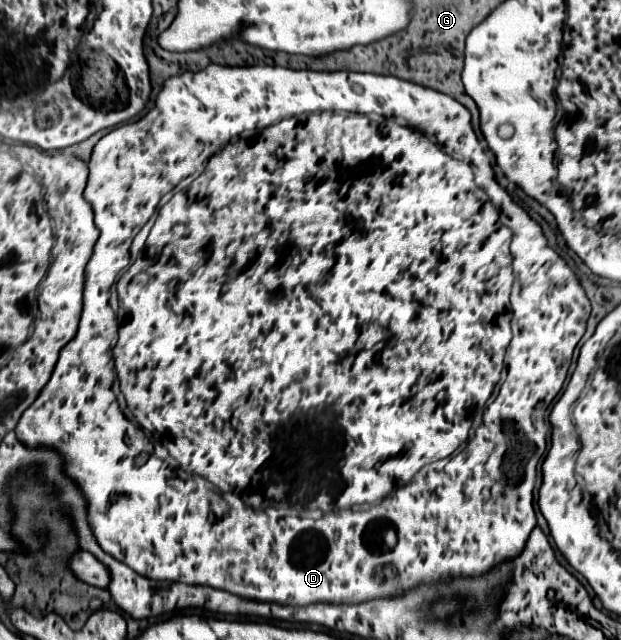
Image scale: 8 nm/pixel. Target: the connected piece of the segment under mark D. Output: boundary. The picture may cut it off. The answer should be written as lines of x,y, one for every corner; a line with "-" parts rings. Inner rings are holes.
208,65
208,67
206,67
206,69
202,69
202,71
196,71
196,73
190,73
190,71
186,71
186,73
182,73
182,75
176,75
176,77
170,77
170,79
166,79
166,81
164,81
164,83
162,83
162,89
160,89
160,93
158,93
158,95
156,95
156,103
154,103
154,107
152,107
152,109
150,109
150,111
148,111
148,113
146,113
146,115
144,115
144,117
142,117
142,119
140,119
140,121
136,121
136,123
126,123
126,125
120,125
120,127
116,127
116,129
112,129
112,131
110,131
110,133
106,133
106,135
104,135
104,137
102,137
102,139
100,139
100,141
98,141
98,143
96,143
96,145
94,145
94,149
92,149
92,155
90,155
90,161
88,161
88,169
90,169
90,175
88,175
88,185
86,185
86,191
84,191
84,197
86,197
86,201
88,201
88,203
90,203
90,205
92,205
92,209
94,209
94,223
96,223
96,227
98,227
98,231
100,231
100,237
98,237
98,241
96,241
96,245
94,245
94,253
92,253
92,257
90,257
90,261
88,261
88,267
86,267
86,287
84,287
84,311
82,311
82,319
80,319
80,327
78,327
78,333
76,333
76,337
74,337
74,339
72,339
72,341
70,341
70,343
68,343
68,345
64,345
64,347
62,347
62,351
60,351
60,359
58,359
58,363
56,363
56,369
54,369
54,373
52,373
52,377
50,377
50,383
48,383
48,385
44,385
44,389
42,389
42,391
40,391
40,395
38,395
38,397
36,397
36,401
34,401
34,403
32,403
32,405
30,405
30,407
28,407
28,409
26,409
26,411
24,411
24,413
22,413
22,417
20,417
20,423
18,423
18,425
16,425
16,435
18,435
18,439
20,439
20,441
22,441
22,443
24,443
24,445
26,445
26,447
38,447
38,445
46,445
46,447
56,447
56,449
58,449
58,451
60,451
60,453
62,453
62,455
64,455
64,459
66,459
66,473
68,473
68,475
70,475
70,477
72,477
72,479
76,479
76,481
78,481
78,485
80,485
80,487
82,487
82,491
84,491
84,497
86,497
86,499
88,499
88,503
90,503
90,525
92,525
92,529
94,529
94,533
96,533
96,539
98,539
98,543
100,543
100,547
102,547
102,549
104,549
104,551
106,551
106,553
110,553
110,555
112,555
112,557
116,557
116,559
120,559
120,561
122,561
122,563
126,563
126,565
128,565
128,567
132,567
132,569
134,569
134,571
136,571
136,573
140,573
140,575
144,575
144,577
150,577
150,579
168,579
168,581
180,581
180,583
200,583
200,585
210,585
210,587
220,587
220,589
222,589
222,591
228,591
228,593
234,593
234,595
240,595
240,597
246,597
246,599
256,599
256,601
276,601
276,603
282,603
282,605
300,605
300,607
302,607
302,605
310,605
310,603
316,603
316,601
326,601
326,603
362,603
362,601
368,601
368,599
374,599
374,597
384,597
384,595
398,595
398,593
402,593
402,591
406,591
406,589
410,589
410,587
414,587
414,585
418,585
418,583
420,583
420,581
426,581
426,583
432,583
432,581
438,581
438,579
450,579
450,577
456,577
456,575
480,575
480,573
484,573
484,571
488,571
488,569
490,569
490,567
494,567
494,565
496,565
496,563
500,563
500,561
504,561
504,559
510,559
510,557
516,557
516,555
518,555
518,553
520,553
520,551
522,551
522,549
524,549
524,543
526,543
526,541
528,541
528,535
530,535
530,531
532,531
532,529
534,529
534,527
536,527
536,515
534,515
534,505
532,505
532,489
534,489
534,481
536,481
536,465
538,465
538,461
540,461
540,457
542,457
542,455
544,455
544,451
546,451
546,425
544,425
544,415
546,415
546,409
548,409
548,407
538,407
538,403
544,403
544,405
550,405
550,403
552,403
552,399
554,399
554,397
556,397
556,395
558,395
558,391
560,391
560,389
562,389
562,383
564,383
564,379
566,379
566,375
568,375
568,369
570,369
570,361
572,361
572,353
574,353
574,347
576,347
576,345
578,345
578,341
580,341
580,339
582,339
582,335
584,335
584,331
586,331
586,321
588,321
588,317
590,317
590,314
591,314
591,310
592,310
592,308
591,308
591,304
590,304
590,301
588,301
588,297
586,297
586,293
584,293
584,289
582,289
582,285
580,285
580,281
578,281
578,277
576,277
576,275
574,275
574,271
572,271
572,269
570,269
570,267
568,267
568,265
566,265
566,261
564,261
564,259
560,259
560,257
558,257
558,255
554,255
554,259
552,259
552,249
550,249
550,247
548,247
548,241
546,241
546,237
544,237
544,233
542,233
542,227
540,227
540,225
538,225
538,223
536,223
536,221
534,221
534,219
532,219
532,217
530,217
530,215
528,215
528,213
526,213
526,210
525,210
525,209
523,209
523,208
522,208
522,207
521,207
521,206
520,206
520,205
518,205
518,204
517,204
517,203
516,203
516,202
515,202
515,201
514,201
514,200
513,200
513,199
512,199
512,197
511,197
511,196
510,196
510,194
509,194
509,193
508,193
508,192
507,192
507,191
506,191
506,190
505,190
505,189
504,189
504,188
503,188
503,187
501,187
501,186
500,186
500,184
499,184
499,183
498,183
498,182
497,182
497,180
496,180
496,177
495,177
495,175
494,175
494,171
493,171
493,169
492,169
492,165
490,165
490,161
489,161
489,159
488,159
488,156
487,156
487,154
486,154
486,152
485,152
485,150
484,150
484,149
482,149
482,148
483,148
483,147
482,147
482,145
481,145
481,143
480,143
480,142
479,142
479,140
478,140
478,138
477,138
477,136
476,136
476,135
474,135
474,129
472,129
472,123
470,123
470,111
468,111
468,109
466,109
466,107
464,107
464,105
462,105
462,103
458,103
458,101
456,101
456,99
452,99
452,97
448,97
448,95
444,95
444,93
440,93
440,91
434,91
434,89
428,89
428,87
422,87
422,85
418,85
418,83
410,83
410,81
404,81
404,79
396,79
396,77
392,77
392,75
374,75
374,73
352,73
352,71
332,71
332,73
326,73
326,71
294,71
294,69
286,69
286,67
278,67
278,65
250,65
250,67
222,67
222,65
-
190,175
198,175
198,177
196,177
196,179
194,179
194,181
192,181
192,183
190,183
190,185
188,185
188,187
186,187
186,189
180,189
180,191
176,191
176,193
174,193
174,197
172,197
172,199
170,199
170,201
168,201
168,209
166,209
166,213
164,213
164,205
162,205
162,209
160,209
160,211
158,211
158,219
156,219
156,223
154,223
154,227
152,227
152,231
150,231
150,235
148,235
148,239
146,239
146,247
144,247
144,251
142,251
142,255
140,255
140,257
138,257
138,259
136,259
136,263
134,263
134,265
132,265
132,267
130,267
130,269
128,269
128,271
126,271
126,273
124,273
124,275
122,275
122,277
120,277
120,281
118,281
118,283
116,283
116,289
118,289
118,301
120,301
120,305
118,305
118,319
120,319
120,327
118,327
118,343
116,343
116,345
115,345
115,347
114,347
114,348
113,348
113,349
112,349
112,341
114,341
114,337
116,337
116,315
114,315
114,311
112,311
112,307
110,307
110,303
108,303
108,299
110,299
110,287
112,287
112,285
114,285
114,281
116,281
116,275
118,275
118,273
120,273
120,269
122,269
122,267
126,267
126,263
128,263
128,261
130,261
130,243
132,243
132,239
134,239
134,237
136,237
136,233
138,233
138,231
140,231
140,229
142,229
142,225
144,225
144,223
146,223
146,221
148,221
148,219
150,219
150,217
152,217
152,213
154,213
154,209
156,209
156,205
158,205
158,201
160,201
160,199
162,199
162,195
164,195
164,193
168,193
168,191
172,191
172,189
174,189
174,187
176,187
176,185
178,185
178,183
180,183
180,181
182,181
182,179
184,179
184,177
190,177
-
497,197
500,197
500,201
502,201
502,202
501,202
501,203
500,203
500,205
499,205
499,207
498,207
498,208
497,208
497,210
498,210
498,211
496,211
496,205
495,205
495,207
494,207
494,205
492,205
492,202
494,202
494,201
493,201
493,199
496,199
496,198
497,198
-
504,363
506,363
506,369
508,369
508,371
506,371
506,381
504,381
504,383
502,383
502,387
500,387
500,391
498,391
498,397
496,397
496,401
494,401
494,403
490,403
490,405
488,405
488,407
486,407
486,411
484,411
484,419
482,419
482,425
480,425
480,427
478,427
478,429
476,429
476,431
474,431
474,437
472,437
472,439
468,439
468,433
470,433
470,425
472,425
472,413
474,413
474,411
476,411
476,409
478,409
478,411
480,411
480,407
484,407
484,405
486,405
486,401
488,401
488,397
490,397
490,395
492,395
492,389
494,389
494,385
496,385
496,383
498,383
498,379
500,379
500,371
502,371
502,367
504,367
-
116,375
117,375
117,379
118,379
118,380
119,380
119,382
120,382
120,387
122,387
122,393
124,393
124,397
126,397
126,403
128,403
128,407
130,407
130,409
132,409
132,413
134,413
134,417
136,417
136,421
138,421
138,423
140,423
140,425
138,425
138,423
136,423
136,421
130,421
130,419
126,419
126,417
124,417
124,413
122,413
122,411
120,411
120,405
118,405
118,399
116,399
116,395
114,395
114,391
112,391
112,385
114,385
114,377
116,377
-
142,427
144,427
144,431
148,431
148,435
152,435
152,439
154,439
154,441
158,441
158,443
162,443
162,445
166,445
166,449
168,449
168,451
170,451
170,455
172,455
172,457
174,457
174,459
176,459
176,461
178,461
178,463
180,463
180,467
182,467
182,469
184,469
184,471
178,471
178,469
172,469
172,467
168,467
168,465
166,465
166,463
164,463
164,461
162,461
162,459
158,459
158,457
156,457
156,455
154,455
154,443
152,443
152,441
150,441
150,439
148,439
148,437
146,437
146,435
144,435
144,431
142,431
-
280,453
284,453
284,455
298,455
298,457
300,457
300,459
304,459
304,461
306,461
306,463
304,463
304,475
302,475
302,467
300,467
300,469
296,469
296,473
294,473
294,471
288,471
288,469
284,469
284,467
278,467
278,465
276,465
276,463
278,463
278,455
280,455
-
290,479
306,479
306,481
310,481
310,487
320,487
320,489
326,489
326,491
330,491
330,493
332,493
332,497
334,497
334,501
336,501
336,503
338,503
338,501
352,501
352,505
356,505
356,507
354,507
354,509
350,509
350,507
346,507
346,509
338,509
338,507
336,507
336,509
334,509
334,511
330,511
330,513
324,513
324,515
322,515
322,517
320,517
320,519
304,519
304,517
278,517
278,519
270,519
270,517
268,517
268,515
266,515
266,507
276,507
276,505
278,505
278,503
280,503
280,501
284,501
284,499
286,499
286,497
282,497
282,493
284,493
284,491
288,491
288,481
290,481
-
222,491
232,491
232,493
236,493
236,495
238,495
238,497
242,497
242,501
244,501
244,505
246,505
246,507
244,507
244,511
232,511
232,497
230,497
230,495
232,495
232,493
226,493
226,495
224,495
224,493
222,493
-
362,503
370,503
370,505
372,505
372,503
374,503
374,505
372,505
372,507
370,507
370,509
368,509
368,511
366,511
366,509
360,509
360,505
362,505
-
386,525
388,525
388,527
394,527
394,531
396,531
396,537
398,537
398,541
396,541
396,545
394,545
394,547
388,547
388,545
386,545

